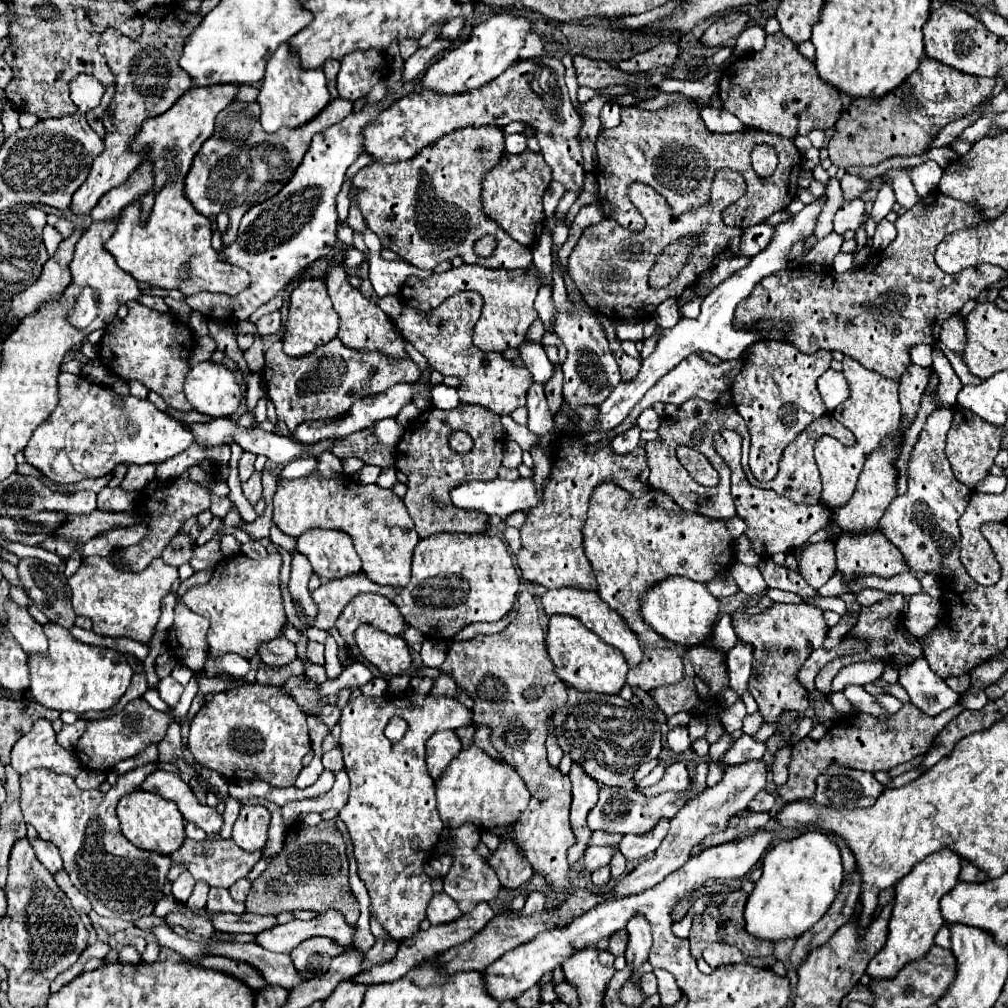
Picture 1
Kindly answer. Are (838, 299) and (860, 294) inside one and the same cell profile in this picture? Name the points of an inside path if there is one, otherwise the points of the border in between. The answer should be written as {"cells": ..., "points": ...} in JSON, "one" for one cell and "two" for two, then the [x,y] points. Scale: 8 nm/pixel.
{"cells":"one","points":[[849,296]]}

